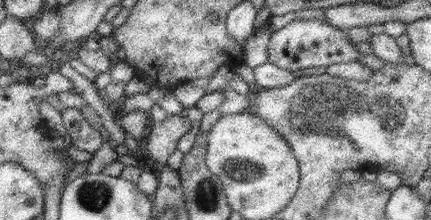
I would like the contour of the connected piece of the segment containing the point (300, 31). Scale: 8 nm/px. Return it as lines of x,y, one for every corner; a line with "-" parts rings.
295,19
272,33
268,46
268,61
291,72
299,68
328,67
337,63
358,61
362,53
355,48
355,43
343,29
338,29
329,23

